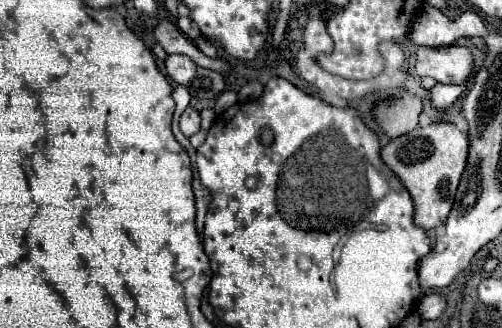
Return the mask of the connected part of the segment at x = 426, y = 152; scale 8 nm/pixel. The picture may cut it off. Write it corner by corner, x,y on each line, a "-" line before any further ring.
439,121
427,127
417,127
407,135
401,135
389,141
381,149
381,157
389,165
389,169
401,179
401,183
409,189
415,203
415,223
423,229
435,229
445,225
447,213
453,207
455,191
467,163
467,147
469,139
461,133
453,123

